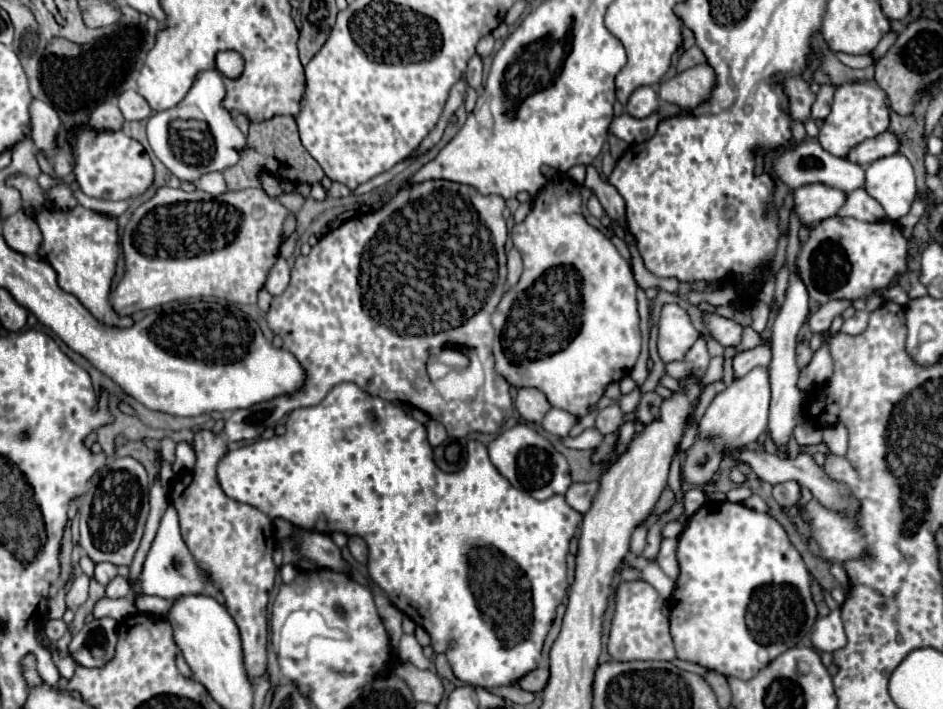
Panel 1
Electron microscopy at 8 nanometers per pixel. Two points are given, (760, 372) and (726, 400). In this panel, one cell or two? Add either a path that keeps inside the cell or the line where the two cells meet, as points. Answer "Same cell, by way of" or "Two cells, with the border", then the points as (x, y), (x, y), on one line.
Same cell, by way of (745, 393)

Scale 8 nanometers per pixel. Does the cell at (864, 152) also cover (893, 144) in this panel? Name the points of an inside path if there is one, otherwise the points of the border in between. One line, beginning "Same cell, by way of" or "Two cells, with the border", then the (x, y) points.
Same cell, by way of (878, 148)

